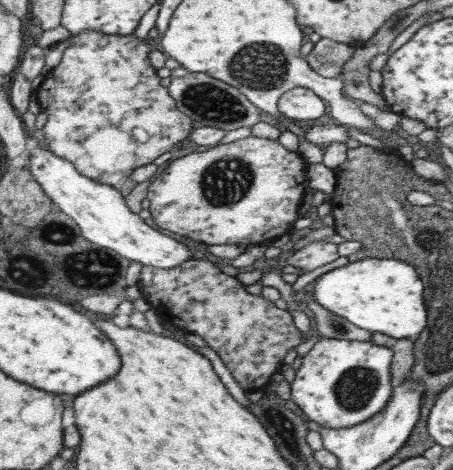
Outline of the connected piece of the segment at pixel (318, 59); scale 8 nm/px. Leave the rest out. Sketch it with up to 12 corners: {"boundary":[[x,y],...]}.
{"boundary":[[320,38],[305,61],[317,75],[337,78],[353,45]]}

